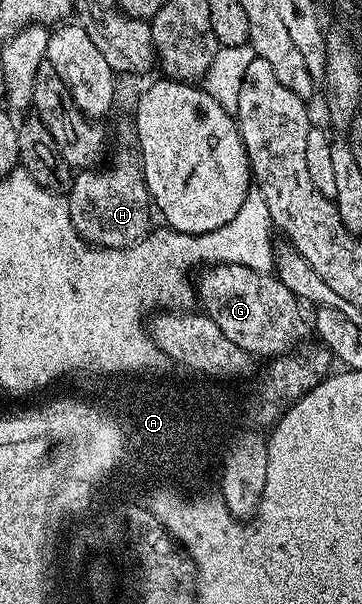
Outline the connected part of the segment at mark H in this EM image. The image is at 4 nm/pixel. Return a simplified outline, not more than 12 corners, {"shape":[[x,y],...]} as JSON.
{"shape":[[135,150],[81,170],[66,196],[93,247],[129,247],[154,216]]}

